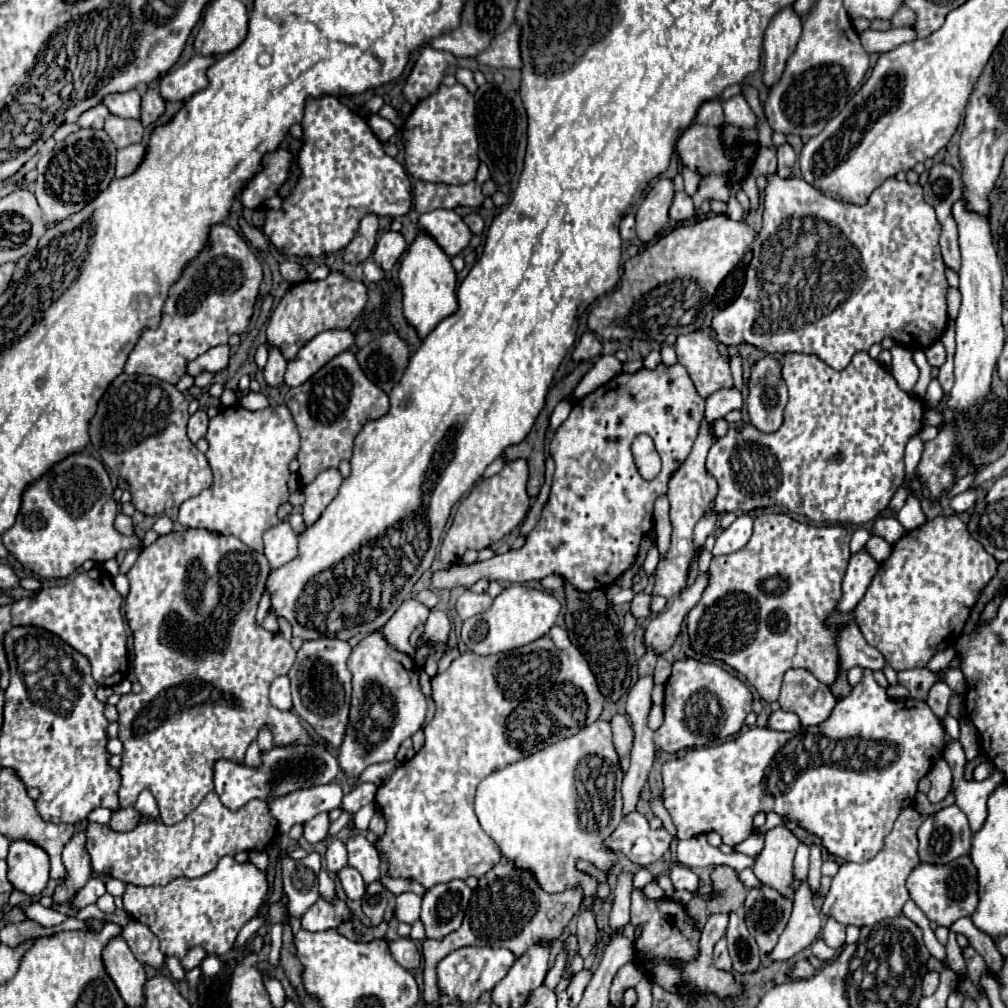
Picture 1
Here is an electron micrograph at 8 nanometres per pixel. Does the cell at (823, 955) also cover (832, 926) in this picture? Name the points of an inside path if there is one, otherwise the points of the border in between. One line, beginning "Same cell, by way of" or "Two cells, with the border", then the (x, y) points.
Two cells, with the border (820, 937), (826, 942), (826, 945), (828, 945), (828, 947), (832, 947), (832, 949), (835, 949), (837, 951)

